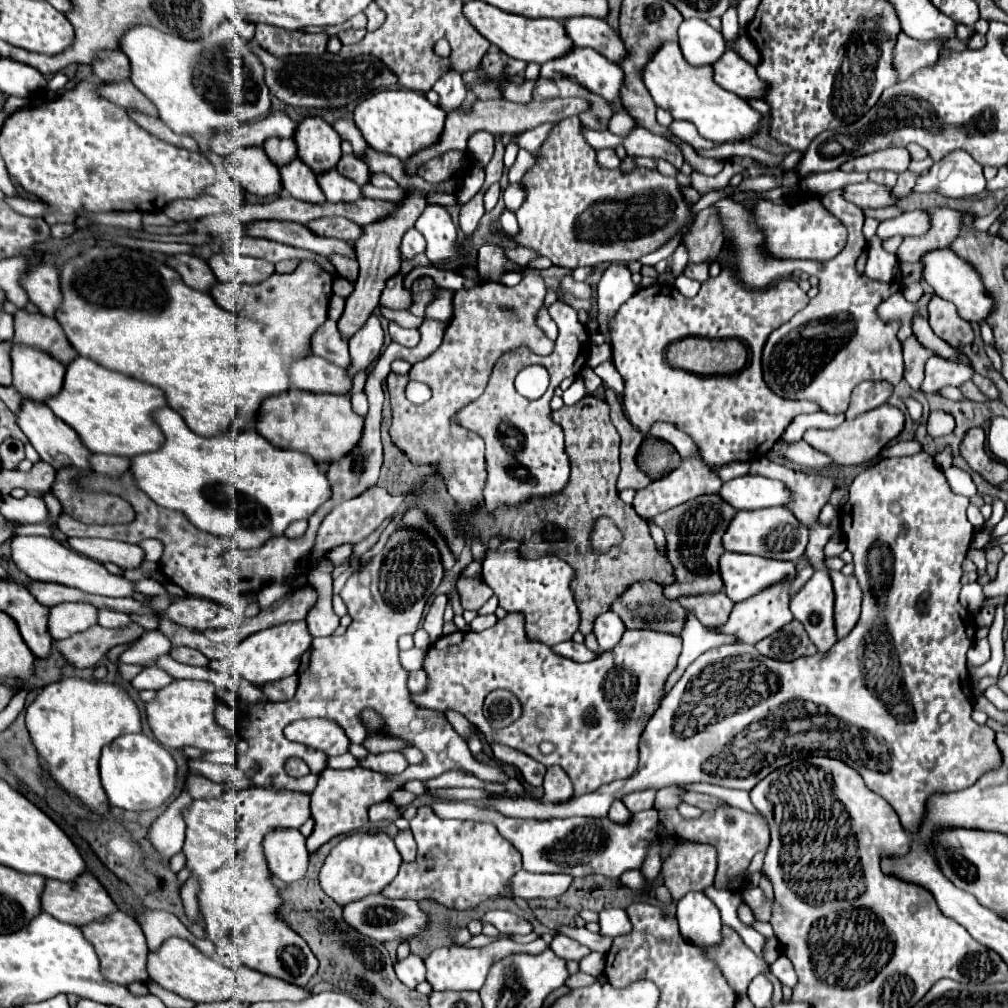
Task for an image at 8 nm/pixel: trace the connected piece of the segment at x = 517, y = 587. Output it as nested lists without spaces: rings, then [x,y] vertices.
[[[492,551],[482,563],[481,575],[498,595],[500,607],[504,607],[508,613],[524,613],[528,637],[552,647],[572,639],[572,635],[578,631],[580,615],[570,591],[574,571],[560,557],[545,555],[540,559],[524,561],[518,557],[518,551]]]

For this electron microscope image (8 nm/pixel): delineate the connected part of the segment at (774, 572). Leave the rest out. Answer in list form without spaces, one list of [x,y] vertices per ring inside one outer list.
[[[724,551],[720,557],[720,575],[726,595],[732,601],[744,601],[786,577],[794,579],[796,565],[756,555]]]

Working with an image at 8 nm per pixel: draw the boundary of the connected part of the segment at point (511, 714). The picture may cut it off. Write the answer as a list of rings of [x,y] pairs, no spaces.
[[[506,689],[490,691],[490,695],[484,701],[484,715],[492,723],[492,727],[504,727],[506,721],[516,721],[522,715],[522,705],[514,693]]]

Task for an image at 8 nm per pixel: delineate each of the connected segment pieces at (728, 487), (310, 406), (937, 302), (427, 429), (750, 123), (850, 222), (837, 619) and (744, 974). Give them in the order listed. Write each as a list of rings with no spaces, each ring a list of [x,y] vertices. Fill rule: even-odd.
[[[744,475],[726,481],[718,495],[722,495],[722,499],[734,509],[764,509],[786,505],[790,501],[790,491],[780,481],[758,475]]]
[[[282,391],[282,395],[270,395],[262,403],[262,419],[254,423],[258,433],[280,449],[302,451],[316,463],[332,463],[346,455],[360,441],[364,419],[352,411],[346,395],[314,395],[312,391]]]
[[[932,297],[932,301],[928,303],[928,321],[932,331],[952,349],[960,349],[974,341],[972,325],[958,317],[956,307],[950,301]]]
[[[530,271],[524,275],[524,279],[516,287],[506,287],[502,283],[496,283],[496,281],[482,281],[480,285],[476,285],[472,289],[460,289],[460,291],[456,291],[454,293],[454,317],[450,319],[446,331],[444,331],[442,345],[432,355],[428,355],[426,359],[414,363],[410,375],[402,377],[402,375],[390,373],[388,379],[386,379],[390,401],[392,401],[392,425],[390,425],[392,443],[398,449],[402,449],[406,453],[406,457],[414,465],[434,465],[436,467],[436,473],[446,483],[448,493],[466,511],[470,511],[472,503],[482,501],[482,489],[484,489],[484,483],[486,483],[484,441],[482,441],[480,435],[470,433],[464,427],[454,425],[450,421],[450,417],[482,395],[482,391],[484,391],[484,387],[486,387],[486,383],[490,379],[492,367],[494,367],[496,359],[504,351],[516,349],[520,345],[526,345],[526,347],[530,347],[538,355],[550,355],[550,351],[554,349],[554,341],[548,339],[546,333],[534,323],[534,319],[538,317],[538,311],[542,309],[544,297],[546,297],[544,279],[538,273],[530,273]],[[410,379],[422,381],[422,383],[426,383],[432,389],[432,399],[428,403],[414,405],[414,403],[410,403],[406,399],[404,389],[406,389],[406,383]]]
[[[678,43],[662,45],[662,49],[658,49],[652,55],[650,63],[646,63],[640,75],[654,103],[660,109],[670,111],[674,119],[684,119],[684,121],[694,123],[698,133],[704,139],[710,139],[714,143],[736,143],[740,139],[750,139],[758,129],[760,113],[754,111],[746,103],[746,99],[718,87],[712,79],[710,67],[690,65],[684,59]]]
[[[830,191],[828,195],[824,195],[822,205],[834,215],[838,217],[846,229],[848,229],[848,243],[844,247],[842,253],[838,253],[834,259],[830,261],[794,261],[796,267],[804,273],[816,275],[820,279],[820,293],[810,301],[810,305],[806,309],[802,309],[798,315],[794,315],[794,319],[790,319],[788,323],[780,325],[778,329],[774,329],[770,333],[770,337],[766,339],[764,351],[762,351],[762,371],[764,371],[764,381],[768,383],[768,387],[784,397],[784,399],[808,399],[820,405],[820,411],[830,413],[830,415],[838,415],[838,413],[846,413],[848,405],[850,405],[850,393],[852,389],[862,383],[862,381],[888,381],[892,385],[898,385],[902,381],[902,373],[904,373],[904,363],[902,363],[902,345],[896,339],[896,333],[900,329],[898,321],[890,321],[884,323],[878,313],[876,307],[886,301],[888,297],[878,297],[878,281],[872,281],[860,273],[856,273],[854,263],[860,257],[860,253],[865,250],[865,238],[862,228],[864,224],[864,215],[862,209],[856,207],[854,203],[848,203],[842,195],[842,191]]]
[[[830,571],[830,577],[834,583],[834,593],[836,593],[834,625],[836,625],[838,639],[842,639],[844,635],[848,635],[854,629],[854,625],[860,617],[862,591],[854,577],[846,577],[840,571]]]
[[[724,927],[722,935],[722,945],[704,951],[718,963],[722,973],[726,973],[726,979],[732,987],[748,987],[752,977],[760,973],[770,973],[768,965],[750,947],[744,945],[734,929]]]

